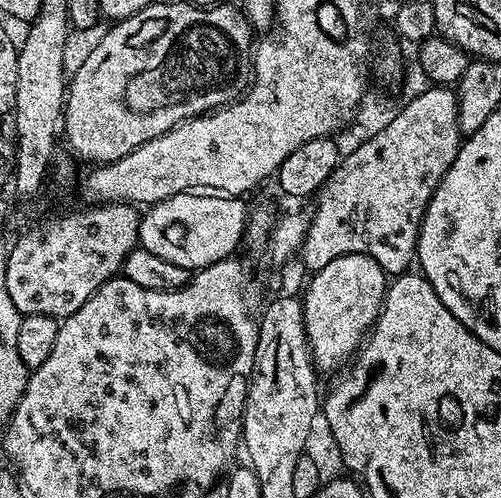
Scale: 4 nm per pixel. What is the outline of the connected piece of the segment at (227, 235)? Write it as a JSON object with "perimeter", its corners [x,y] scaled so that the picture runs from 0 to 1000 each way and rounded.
{"perimeter":[[[391,382],[359,386],[351,394],[335,394],[301,412],[279,436],[277,496],[299,502],[299,510],[315,510],[315,518],[331,518],[331,526],[347,526],[347,534],[363,534],[377,542],[409,538],[435,522],[465,512],[463,506],[483,490],[491,448],[489,404],[453,390],[401,390]]]}

